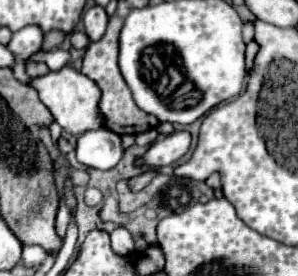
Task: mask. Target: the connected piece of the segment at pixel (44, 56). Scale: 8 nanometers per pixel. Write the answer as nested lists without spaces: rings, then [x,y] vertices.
[[[54,49],[54,51],[40,51],[38,57],[32,57],[34,61],[44,61],[50,71],[60,71],[62,67],[66,67],[70,63],[70,51],[66,49]]]

